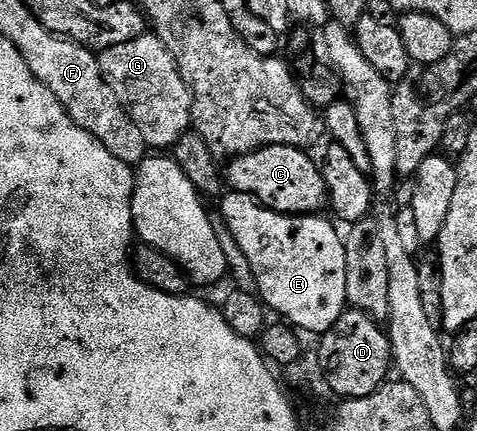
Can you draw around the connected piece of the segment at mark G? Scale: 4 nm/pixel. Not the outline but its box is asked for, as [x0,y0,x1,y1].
[98,33,194,151]

